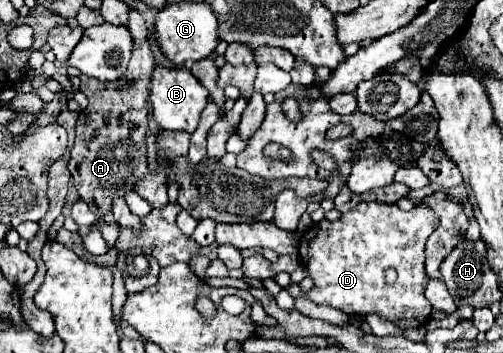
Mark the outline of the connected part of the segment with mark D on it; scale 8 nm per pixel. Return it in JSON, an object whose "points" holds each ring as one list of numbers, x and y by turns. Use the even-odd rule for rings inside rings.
{"points":[[361,203,353,207,351,211,343,213,337,221,319,221,315,223,307,233,301,235,299,239,299,255,301,261,305,263,311,279,313,279,313,289,303,291,301,287,293,287,289,293,291,297,305,297,311,299,317,305,329,305,335,307,347,315,379,315,385,317,387,321,395,323,399,329,411,329,411,327,421,327,427,323,431,305,423,295,425,287,425,259,423,259,423,247,427,237,437,229,437,217,427,205,417,205,411,211,401,211,397,205,387,205,387,203],[387,267,397,269,397,283,387,285,383,271]]}

